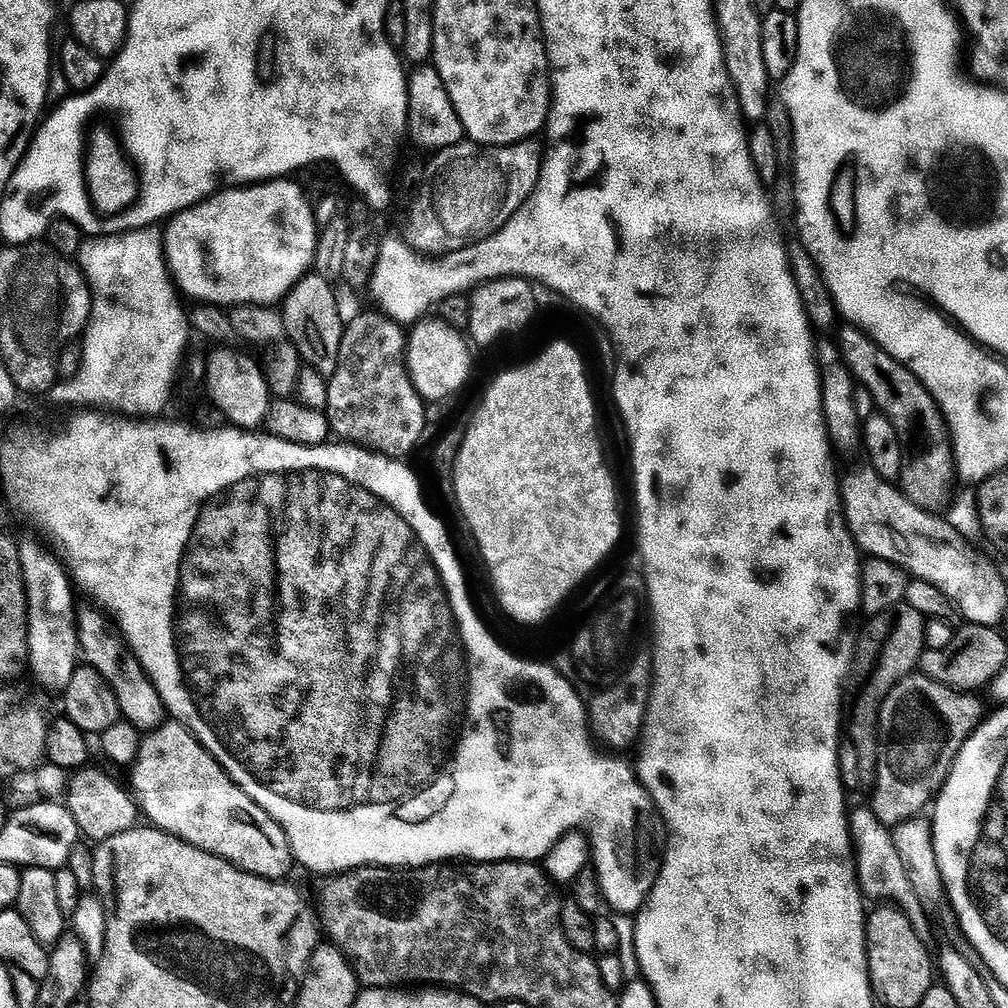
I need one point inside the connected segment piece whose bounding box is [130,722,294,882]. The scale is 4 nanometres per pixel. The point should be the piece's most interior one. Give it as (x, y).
(176, 782)

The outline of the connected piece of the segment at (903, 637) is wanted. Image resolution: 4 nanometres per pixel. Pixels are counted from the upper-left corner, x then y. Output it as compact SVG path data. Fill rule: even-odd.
M903 602L897 603L894 609L893 628L890 638L887 639L886 646L880 655L879 662L872 672L868 681L863 685L863 692L859 696L850 718L850 728L847 727L847 735L854 753L854 764L864 764L864 752L872 752L868 760L872 760L872 767L877 768L877 754L879 752L879 723L880 710L887 698L890 690L893 689L898 681L911 675L920 664L921 658L927 649L925 644L925 626L927 620L924 616L909 604ZM860 740L872 740L868 748L860 748Z

